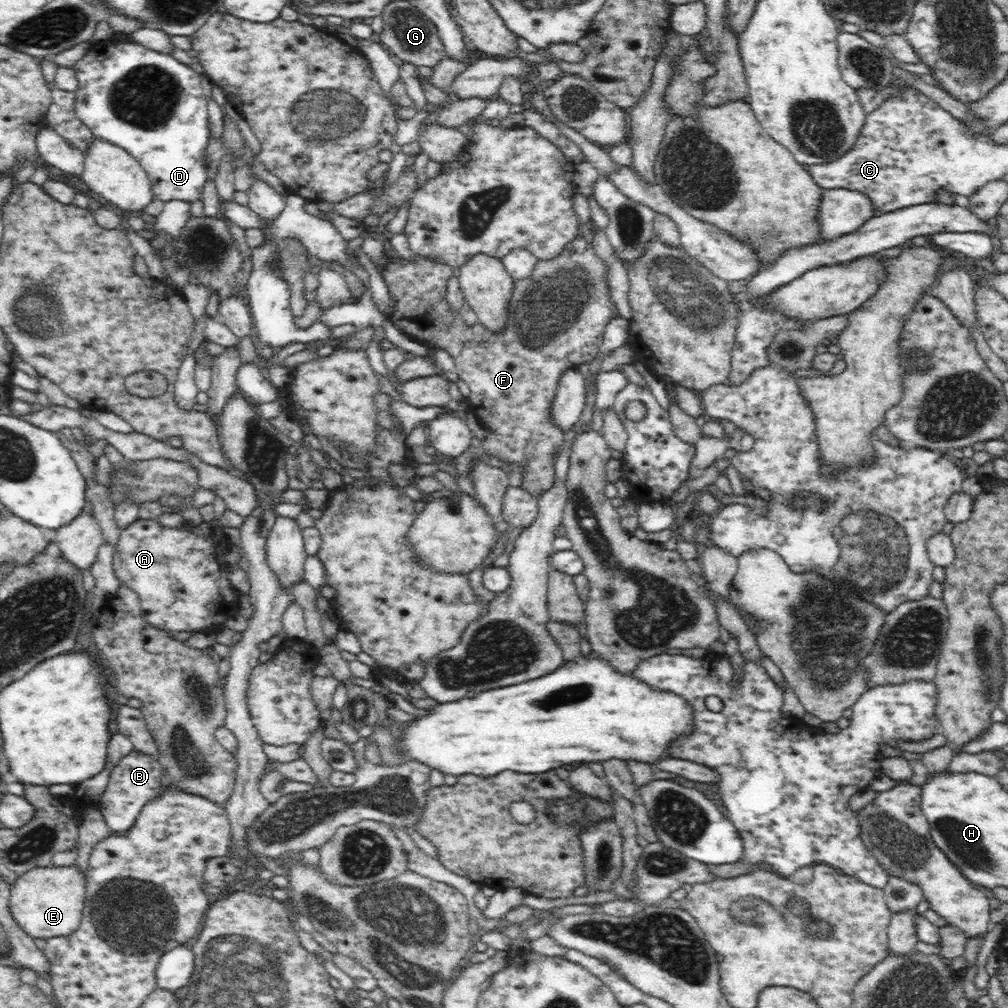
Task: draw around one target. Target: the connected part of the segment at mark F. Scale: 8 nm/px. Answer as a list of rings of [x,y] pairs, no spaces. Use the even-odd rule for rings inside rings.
[[[576,235],[575,239],[571,241],[572,244],[568,244],[568,248],[564,250],[564,254],[560,254],[560,256],[556,256],[556,258],[552,258],[552,260],[537,260],[538,264],[536,264],[525,279],[514,280],[512,296],[507,312],[507,314],[510,315],[507,316],[508,323],[506,323],[501,333],[489,331],[484,325],[479,324],[479,322],[472,326],[466,325],[461,317],[461,313],[454,311],[454,309],[450,307],[445,292],[449,278],[452,277],[452,267],[441,264],[436,260],[422,259],[420,257],[416,257],[416,262],[407,262],[401,259],[398,264],[393,264],[393,262],[386,261],[382,266],[378,267],[380,276],[382,276],[382,280],[384,280],[392,295],[391,309],[388,316],[390,322],[392,322],[402,334],[412,337],[429,348],[442,348],[442,350],[446,350],[446,352],[454,358],[454,366],[456,372],[459,374],[459,378],[464,380],[470,389],[468,404],[470,406],[476,406],[476,410],[478,410],[476,416],[478,416],[478,420],[482,422],[484,429],[488,431],[488,437],[483,441],[482,449],[480,449],[479,452],[482,455],[491,454],[492,456],[497,456],[504,463],[514,462],[522,464],[524,474],[521,487],[524,488],[525,491],[530,492],[530,495],[534,496],[536,500],[541,495],[541,492],[549,489],[555,481],[554,463],[559,454],[559,448],[563,445],[564,430],[560,430],[553,424],[550,412],[551,402],[556,397],[560,376],[562,376],[566,370],[578,369],[580,364],[587,364],[588,362],[592,362],[594,358],[598,358],[600,345],[602,340],[604,340],[605,325],[608,324],[608,321],[612,320],[614,316],[617,316],[615,308],[613,308],[612,299],[609,298],[608,282],[606,280],[606,263],[595,254],[591,244],[588,244],[586,238],[582,237],[582,235]],[[554,450],[558,451],[558,454],[555,456],[552,454]]]

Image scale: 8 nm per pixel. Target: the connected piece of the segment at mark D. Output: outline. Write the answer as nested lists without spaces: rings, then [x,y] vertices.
[[[116,38],[93,43],[73,69],[78,79],[78,88],[74,91],[76,117],[92,131],[93,137],[114,144],[132,155],[150,178],[153,195],[162,202],[194,202],[201,199],[208,181],[206,148],[210,129],[200,75],[172,55],[153,51],[131,38],[130,41]]]

